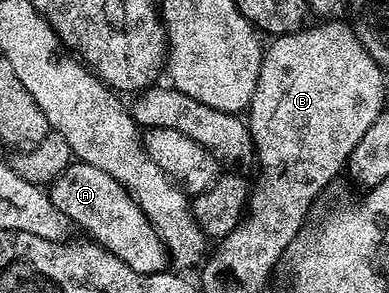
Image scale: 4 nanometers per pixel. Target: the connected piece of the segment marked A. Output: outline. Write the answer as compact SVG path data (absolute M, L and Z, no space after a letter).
M73 161L52 180L48 193L55 206L69 218L70 224L77 226L78 223L89 234L86 236L90 240L100 243L135 273L159 275L170 266L170 256L161 234L153 228L153 223L125 186L115 181L111 173L103 173L103 169L95 169L95 165Z

